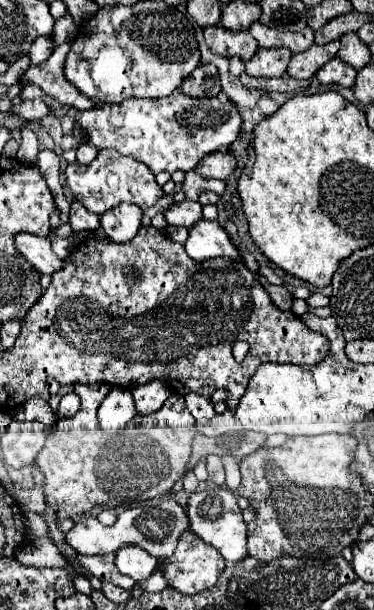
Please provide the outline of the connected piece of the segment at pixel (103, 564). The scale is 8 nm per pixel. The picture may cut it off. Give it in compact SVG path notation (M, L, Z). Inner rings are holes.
M98 555L98 557L78 557L78 561L92 571L92 575L96 575L98 579L106 579L106 581L112 581L114 585L121 587L125 590L130 590L136 584L136 582L125 575L122 575L118 569L116 569L116 563L114 563L114 555Z

